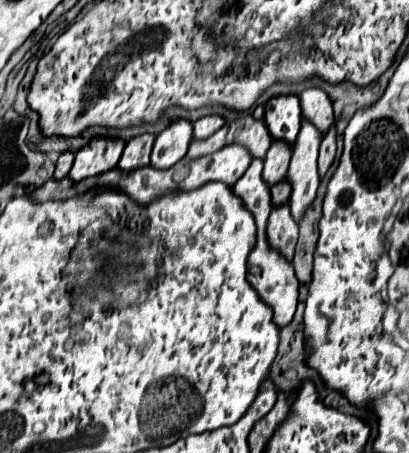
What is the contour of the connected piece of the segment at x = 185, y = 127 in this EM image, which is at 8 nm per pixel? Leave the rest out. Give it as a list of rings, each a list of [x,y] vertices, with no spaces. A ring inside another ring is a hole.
[[[178,118],[168,128],[164,128],[154,142],[150,164],[154,168],[170,168],[176,164],[176,160],[184,158],[188,152],[188,146],[192,142],[192,122]]]

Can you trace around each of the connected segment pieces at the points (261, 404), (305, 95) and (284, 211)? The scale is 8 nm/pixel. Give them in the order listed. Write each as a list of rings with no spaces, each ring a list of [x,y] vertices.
[[[266,380],[262,384],[262,390],[260,390],[260,396],[256,398],[256,402],[252,404],[252,408],[246,412],[246,416],[266,416],[272,406],[276,402],[276,392],[274,392],[274,384],[272,380]]]
[[[310,88],[304,90],[300,94],[300,108],[302,114],[324,134],[330,124],[334,122],[334,114],[332,114],[332,102],[328,98],[328,94],[320,88]]]
[[[280,204],[280,208],[272,208],[268,220],[268,242],[280,250],[288,260],[294,256],[294,246],[298,240],[298,224],[292,220],[288,204]]]

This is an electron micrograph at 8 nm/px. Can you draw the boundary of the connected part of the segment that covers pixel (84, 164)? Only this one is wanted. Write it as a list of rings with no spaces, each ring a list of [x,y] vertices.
[[[104,136],[92,138],[90,144],[86,144],[84,148],[80,148],[80,152],[76,152],[70,178],[74,182],[80,182],[88,176],[96,176],[100,172],[114,168],[122,156],[122,150],[124,142],[120,138],[104,138]]]

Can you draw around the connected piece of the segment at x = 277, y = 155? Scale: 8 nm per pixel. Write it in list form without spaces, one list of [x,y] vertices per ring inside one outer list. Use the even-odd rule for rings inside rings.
[[[274,140],[272,148],[268,148],[268,156],[264,156],[264,180],[268,184],[280,182],[290,164],[290,144],[284,140]]]

